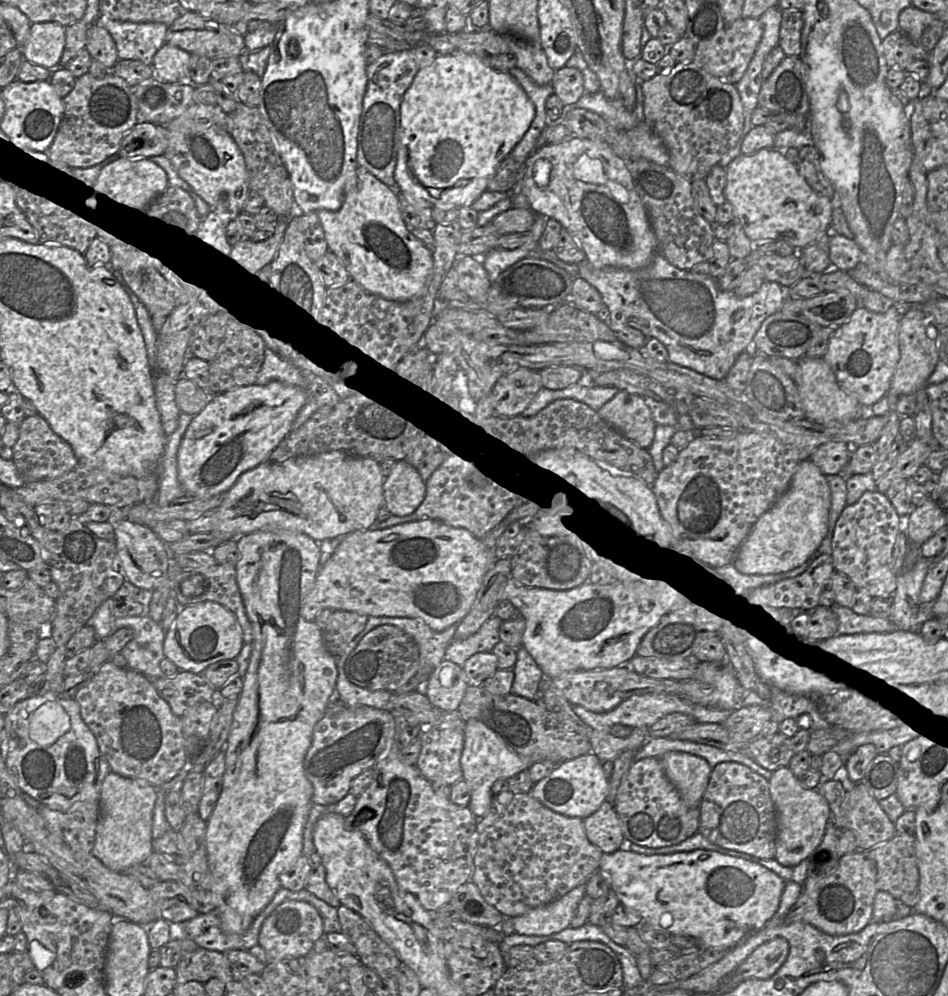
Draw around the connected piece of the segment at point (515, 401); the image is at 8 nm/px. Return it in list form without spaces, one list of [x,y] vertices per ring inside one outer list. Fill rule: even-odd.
[[[521,367],[505,374],[492,390],[496,414],[504,418],[522,415],[542,388],[540,370]]]

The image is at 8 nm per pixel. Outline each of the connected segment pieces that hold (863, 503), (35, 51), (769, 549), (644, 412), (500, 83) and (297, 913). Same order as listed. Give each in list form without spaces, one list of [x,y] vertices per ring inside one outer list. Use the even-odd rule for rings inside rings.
[[[865,492],[853,505],[847,505],[839,516],[832,537],[834,568],[847,575],[859,589],[865,589],[873,598],[894,598],[898,574],[895,573],[895,546],[898,540],[900,516],[885,493]]]
[[[57,22],[31,23],[29,36],[21,49],[24,60],[48,69],[58,67],[66,42],[65,27]]]
[[[810,459],[800,461],[788,489],[757,519],[739,547],[733,562],[735,570],[746,575],[777,574],[808,561],[828,533],[830,505],[826,475]]]
[[[619,391],[597,413],[639,447],[651,446],[657,424],[642,396]]]
[[[464,52],[438,54],[432,63],[423,67],[415,76],[412,84],[405,92],[400,106],[400,140],[395,180],[400,190],[406,191],[416,200],[423,200],[433,206],[453,205],[457,208],[471,206],[474,201],[487,190],[488,184],[496,173],[502,160],[508,156],[529,129],[536,109],[520,84],[508,73],[499,72],[488,66],[482,59]]]
[[[288,900],[279,904],[263,922],[258,945],[266,953],[267,963],[275,963],[283,958],[306,957],[315,942],[324,937],[323,921],[318,911],[309,903],[298,900]]]

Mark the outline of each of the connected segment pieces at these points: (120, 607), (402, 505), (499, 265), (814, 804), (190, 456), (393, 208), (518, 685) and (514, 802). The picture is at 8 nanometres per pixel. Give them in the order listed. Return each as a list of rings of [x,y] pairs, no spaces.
[[[125,581],[111,597],[114,618],[148,615],[151,591],[143,590]]]
[[[398,460],[383,483],[383,505],[391,515],[407,516],[420,506],[425,493],[425,482],[416,468]]]
[[[536,214],[534,224],[529,230],[529,240],[516,249],[492,249],[486,254],[483,266],[486,269],[491,283],[510,266],[526,257],[534,257],[550,261],[569,272],[573,277],[577,275],[595,287],[601,294],[603,303],[609,309],[608,326],[614,332],[625,326],[640,330],[646,337],[657,338],[666,347],[668,361],[692,369],[698,373],[717,380],[723,380],[733,366],[737,357],[753,346],[753,338],[762,322],[770,315],[781,310],[787,297],[787,289],[777,282],[765,281],[758,291],[746,296],[738,297],[734,291],[724,291],[717,279],[708,275],[693,273],[691,270],[682,270],[672,265],[665,257],[656,253],[650,264],[637,270],[628,270],[616,267],[595,268],[587,259],[579,264],[569,264],[559,259],[553,250],[538,248],[539,240],[549,218]]]
[[[789,767],[773,771],[768,782],[777,818],[774,859],[782,866],[794,867],[809,858],[822,841],[830,820],[830,809],[826,799],[816,789],[806,789]]]
[[[280,381],[265,385],[254,383],[211,395],[204,409],[193,416],[178,450],[178,478],[187,495],[211,497],[225,494],[244,472],[268,460],[271,452],[291,431],[291,425],[308,396],[307,389]]]
[[[358,167],[356,184],[346,192],[340,209],[315,212],[329,251],[337,256],[351,280],[368,293],[390,301],[408,301],[419,294],[432,272],[433,252],[408,230],[395,190]]]
[[[523,647],[517,650],[517,661],[513,672],[511,693],[529,700],[539,701],[539,685],[546,676],[530,653]]]
[[[501,792],[494,795],[490,811],[483,818],[479,818],[477,824],[478,844],[473,859],[473,872],[470,881],[479,889],[487,903],[495,907],[504,917],[514,918],[527,913],[529,910],[548,904],[570,892],[578,885],[585,883],[588,878],[598,870],[603,852],[587,838],[583,820],[578,817],[569,817],[554,812],[545,807],[540,801],[528,794],[513,794]]]

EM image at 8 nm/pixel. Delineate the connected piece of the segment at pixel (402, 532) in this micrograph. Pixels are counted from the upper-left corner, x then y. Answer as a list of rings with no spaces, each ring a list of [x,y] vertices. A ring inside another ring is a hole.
[[[431,519],[414,520],[412,522],[398,524],[381,530],[358,530],[346,536],[336,548],[330,559],[321,566],[313,589],[307,595],[303,607],[303,617],[306,621],[312,622],[323,609],[345,610],[360,613],[372,617],[405,617],[421,619],[432,630],[441,632],[448,627],[459,624],[470,612],[477,594],[481,588],[485,575],[496,562],[494,550],[488,548],[485,543],[476,538],[471,532],[463,528],[449,526],[443,522]]]

